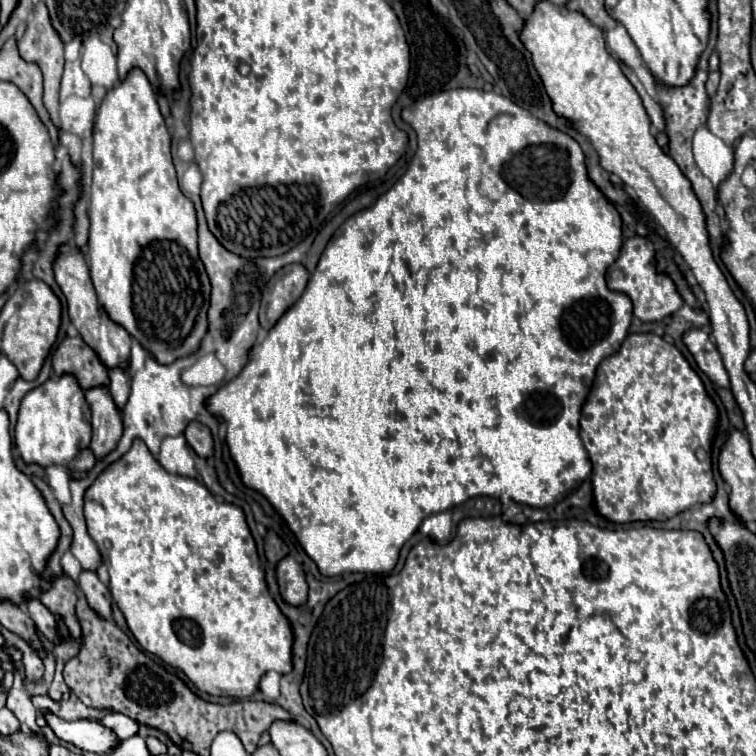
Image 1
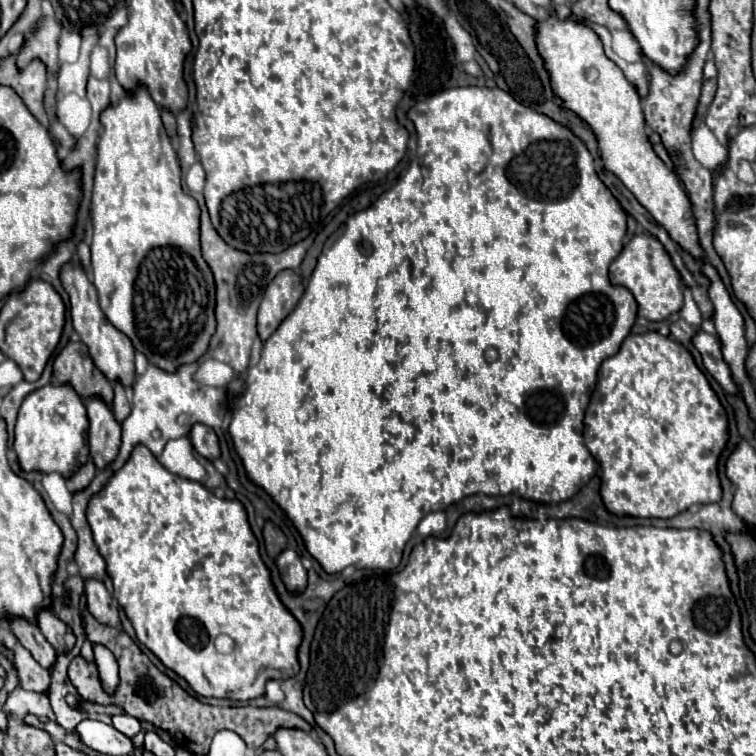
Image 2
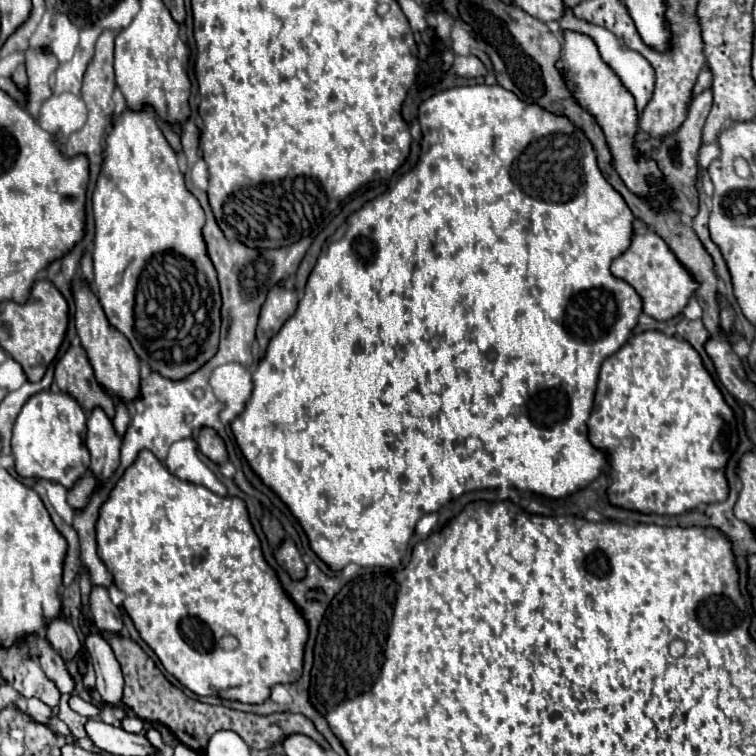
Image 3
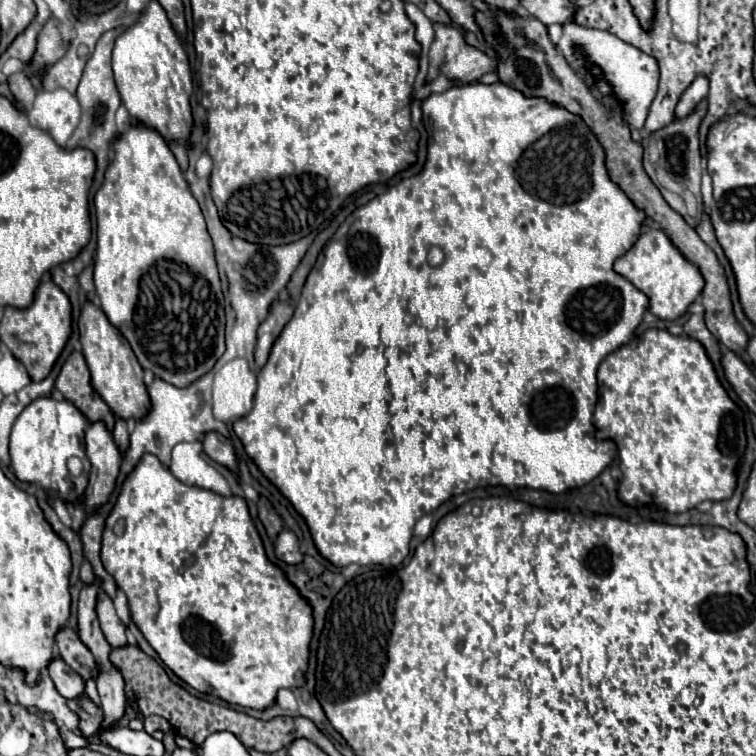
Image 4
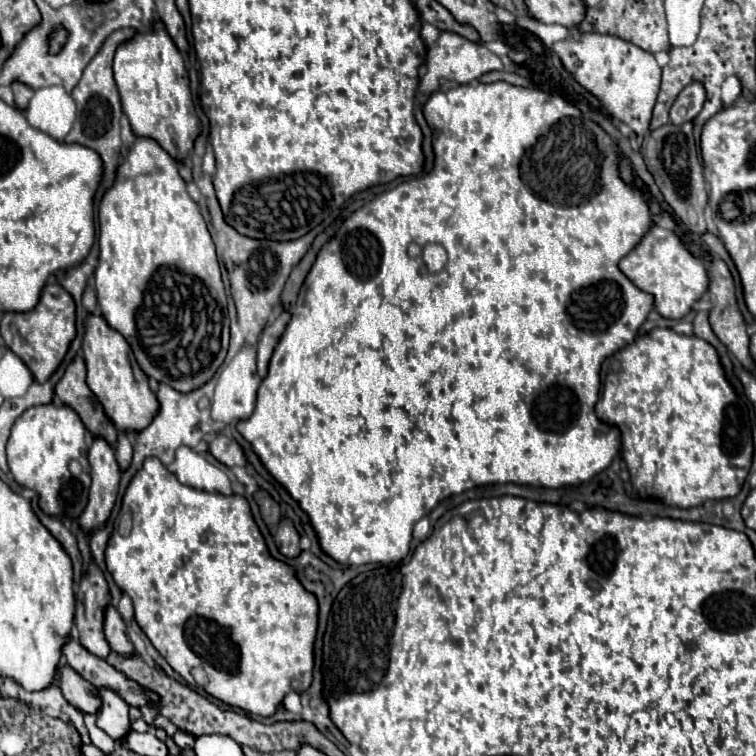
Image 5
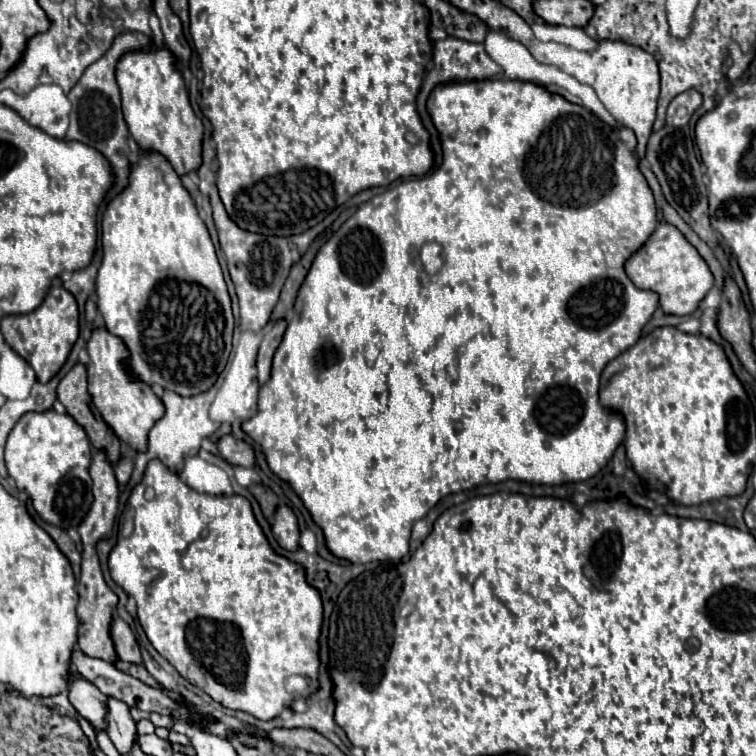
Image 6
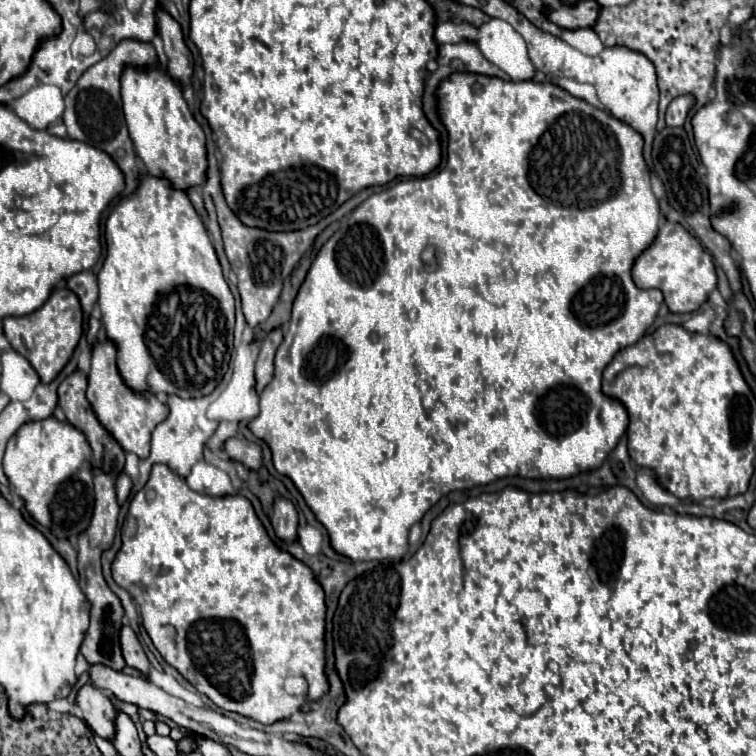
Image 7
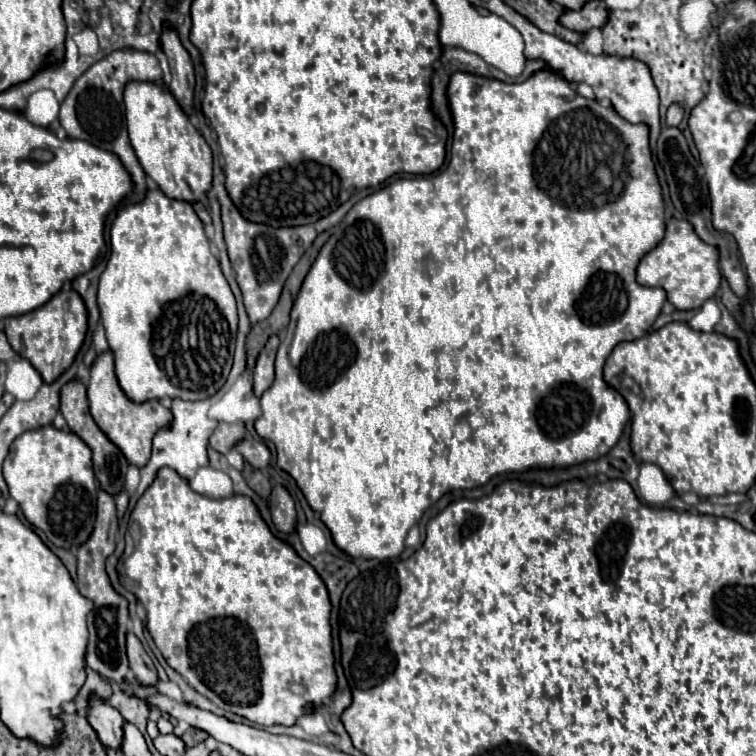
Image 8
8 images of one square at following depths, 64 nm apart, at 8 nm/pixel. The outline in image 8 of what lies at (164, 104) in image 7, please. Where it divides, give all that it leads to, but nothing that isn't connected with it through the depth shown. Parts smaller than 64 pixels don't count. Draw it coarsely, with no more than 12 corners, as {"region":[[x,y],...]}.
{"region":[[162,84],[124,104],[144,172],[172,200],[212,186],[212,150]]}

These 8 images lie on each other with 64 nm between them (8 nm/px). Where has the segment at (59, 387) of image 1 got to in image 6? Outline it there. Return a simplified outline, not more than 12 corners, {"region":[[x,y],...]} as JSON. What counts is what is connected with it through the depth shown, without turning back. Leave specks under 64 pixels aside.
{"region":[[28,412],[8,436],[8,476],[64,532],[92,506],[86,432]]}

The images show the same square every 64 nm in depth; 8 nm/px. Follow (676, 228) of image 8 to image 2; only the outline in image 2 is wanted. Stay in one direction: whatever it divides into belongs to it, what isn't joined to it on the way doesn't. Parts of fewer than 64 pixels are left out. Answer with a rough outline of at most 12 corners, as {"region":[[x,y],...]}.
{"region":[[636,234],[610,264],[638,314],[666,320],[684,304],[682,276],[662,242]]}

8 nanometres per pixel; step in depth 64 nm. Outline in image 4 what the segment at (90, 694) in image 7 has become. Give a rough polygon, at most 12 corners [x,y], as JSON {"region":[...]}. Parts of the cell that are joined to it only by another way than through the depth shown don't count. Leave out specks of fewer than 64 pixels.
{"region":[[54,658],[48,674],[66,700],[84,696],[84,680]]}

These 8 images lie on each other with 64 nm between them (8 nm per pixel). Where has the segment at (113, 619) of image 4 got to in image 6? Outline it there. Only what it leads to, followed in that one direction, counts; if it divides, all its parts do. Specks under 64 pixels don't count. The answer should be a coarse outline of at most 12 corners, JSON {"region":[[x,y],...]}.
{"region":[[118,616],[112,624],[120,660],[142,664],[130,626]]}

